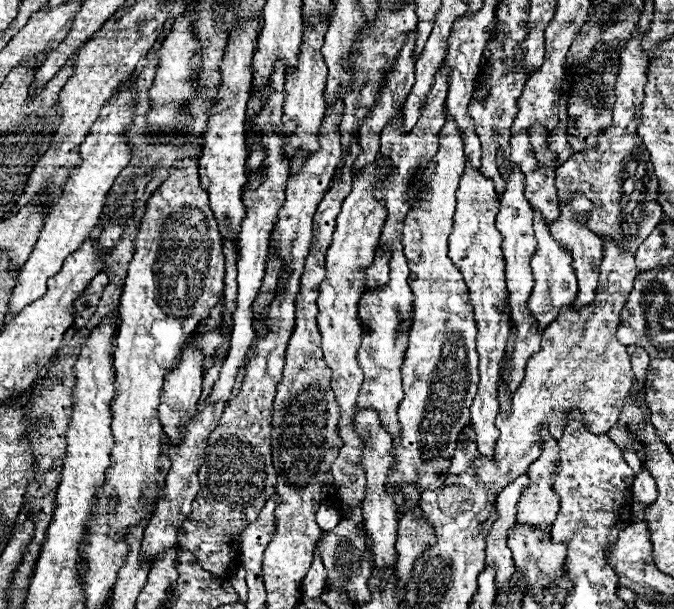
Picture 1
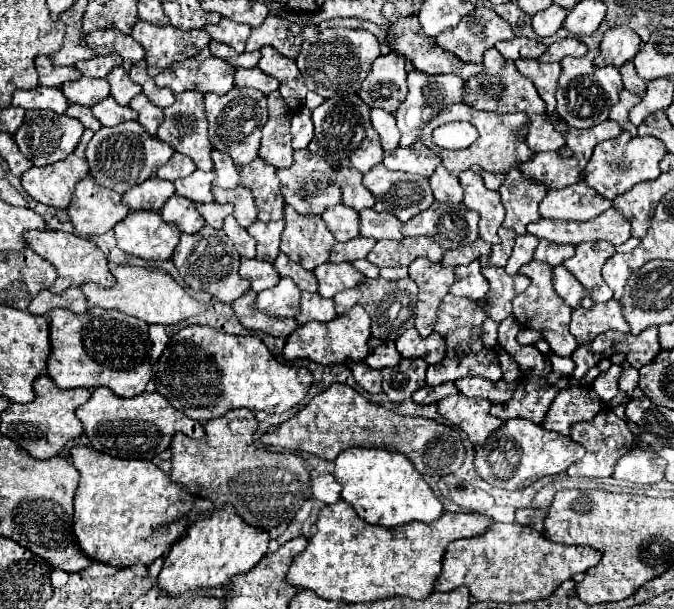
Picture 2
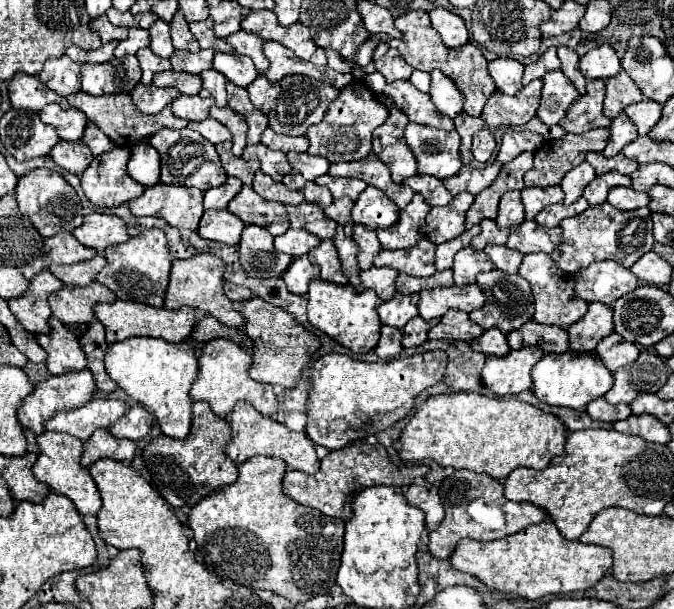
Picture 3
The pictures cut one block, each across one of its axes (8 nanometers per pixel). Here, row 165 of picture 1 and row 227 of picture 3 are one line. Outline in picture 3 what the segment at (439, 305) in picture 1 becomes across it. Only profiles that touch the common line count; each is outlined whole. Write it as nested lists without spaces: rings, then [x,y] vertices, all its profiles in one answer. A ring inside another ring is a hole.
[[[460,192],[458,196],[452,198],[452,202],[444,208],[432,208],[428,218],[426,218],[426,226],[428,226],[428,238],[434,244],[442,244],[448,242],[452,238],[456,238],[458,234],[462,234],[464,228],[464,216],[468,212],[468,208],[472,206],[474,196],[470,192]]]

